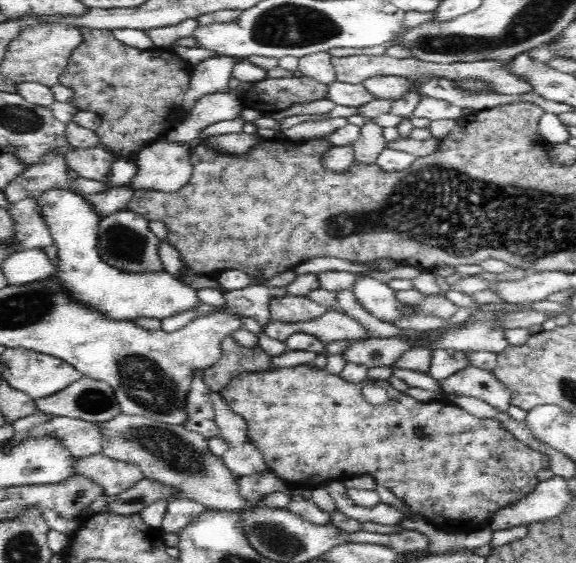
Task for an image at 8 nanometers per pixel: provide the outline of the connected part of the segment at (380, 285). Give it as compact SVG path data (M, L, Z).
M363 276L355 280L352 292L358 302L381 321L393 323L393 320L405 316L400 302L396 299L394 289L379 278Z

